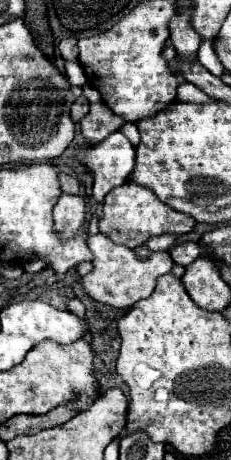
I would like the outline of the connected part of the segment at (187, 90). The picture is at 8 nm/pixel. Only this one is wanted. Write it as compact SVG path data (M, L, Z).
M183 82L177 88L177 102L197 102L197 104L203 104L203 102L211 102L211 98L203 90L199 90L197 86L193 86L189 82Z

